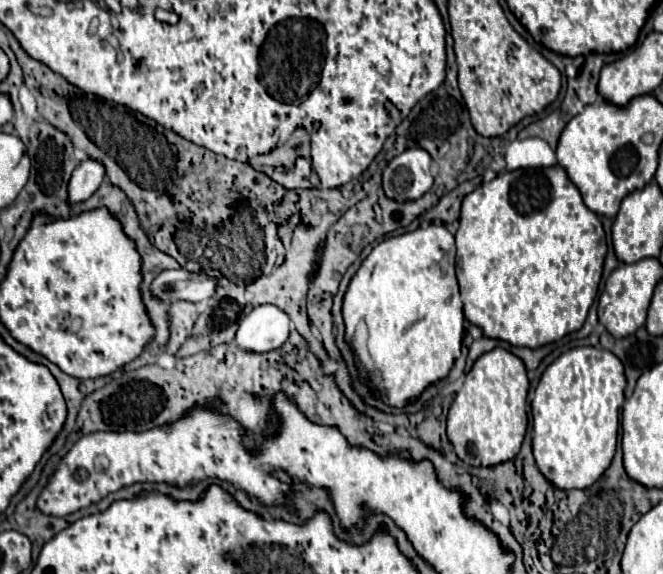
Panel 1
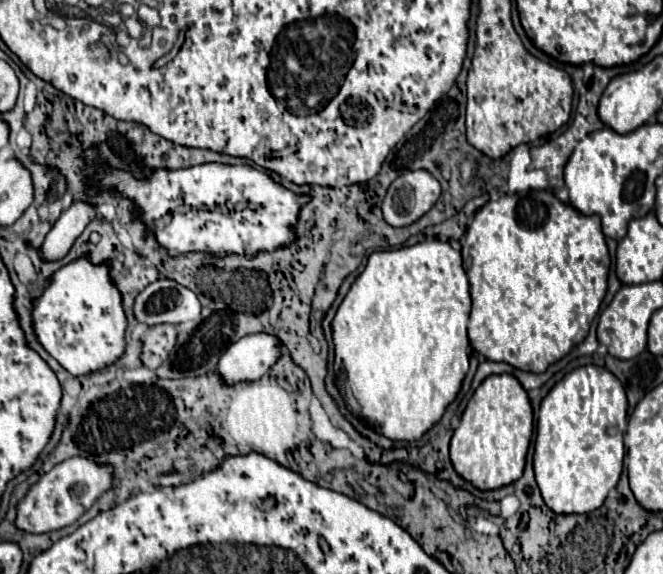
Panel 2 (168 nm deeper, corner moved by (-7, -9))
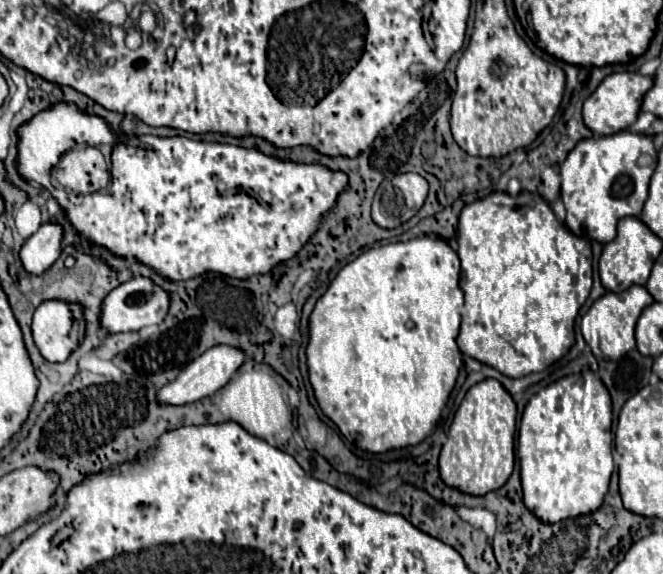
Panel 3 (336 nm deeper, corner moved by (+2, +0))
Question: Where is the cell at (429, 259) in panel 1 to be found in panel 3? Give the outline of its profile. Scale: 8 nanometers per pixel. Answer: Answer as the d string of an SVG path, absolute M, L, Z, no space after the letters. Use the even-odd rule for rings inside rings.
M413 238L407 242L393 242L379 248L365 250L359 258L349 262L337 278L331 282L327 292L319 298L313 308L309 320L309 346L307 346L307 366L309 366L309 380L315 390L315 398L321 410L339 426L343 436L351 436L357 446L369 452L385 452L393 448L405 448L419 444L433 428L433 424L441 418L441 410L455 386L457 372L461 366L461 350L457 348L457 334L459 334L459 314L463 306L463 292L459 290L459 256L455 250L441 238Z

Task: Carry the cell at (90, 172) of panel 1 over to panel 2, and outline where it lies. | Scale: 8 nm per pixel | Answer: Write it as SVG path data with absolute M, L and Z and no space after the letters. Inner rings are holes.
M82 201L72 203L66 211L62 211L60 219L54 223L50 233L46 235L40 257L44 261L60 261L74 245L74 241L82 235L84 227L94 219L96 209Z

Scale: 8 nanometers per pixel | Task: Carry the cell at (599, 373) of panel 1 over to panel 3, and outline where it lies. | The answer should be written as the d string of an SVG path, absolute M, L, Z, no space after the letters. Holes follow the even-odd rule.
M593 372L563 376L529 400L521 416L517 456L521 462L523 500L537 518L541 518L543 522L559 522L571 516L589 514L601 506L615 468L611 454L611 422L613 410L609 390Z

